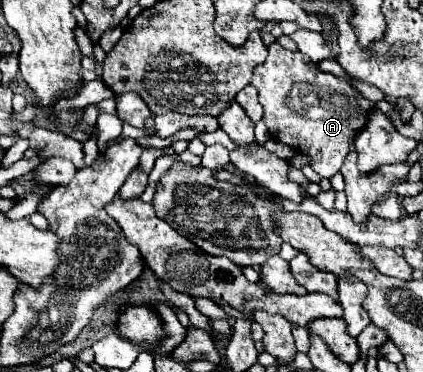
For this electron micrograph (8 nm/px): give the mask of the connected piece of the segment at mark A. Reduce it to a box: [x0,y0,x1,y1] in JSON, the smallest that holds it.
[251,42,377,178]

